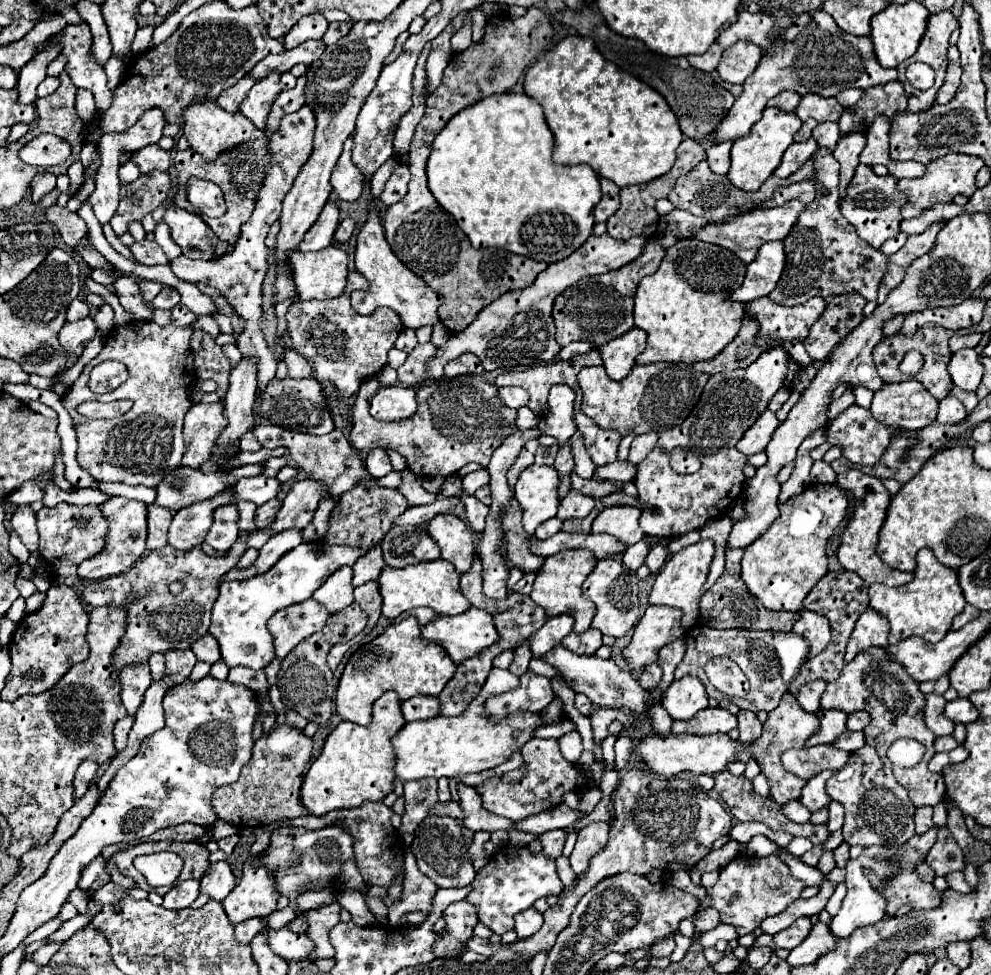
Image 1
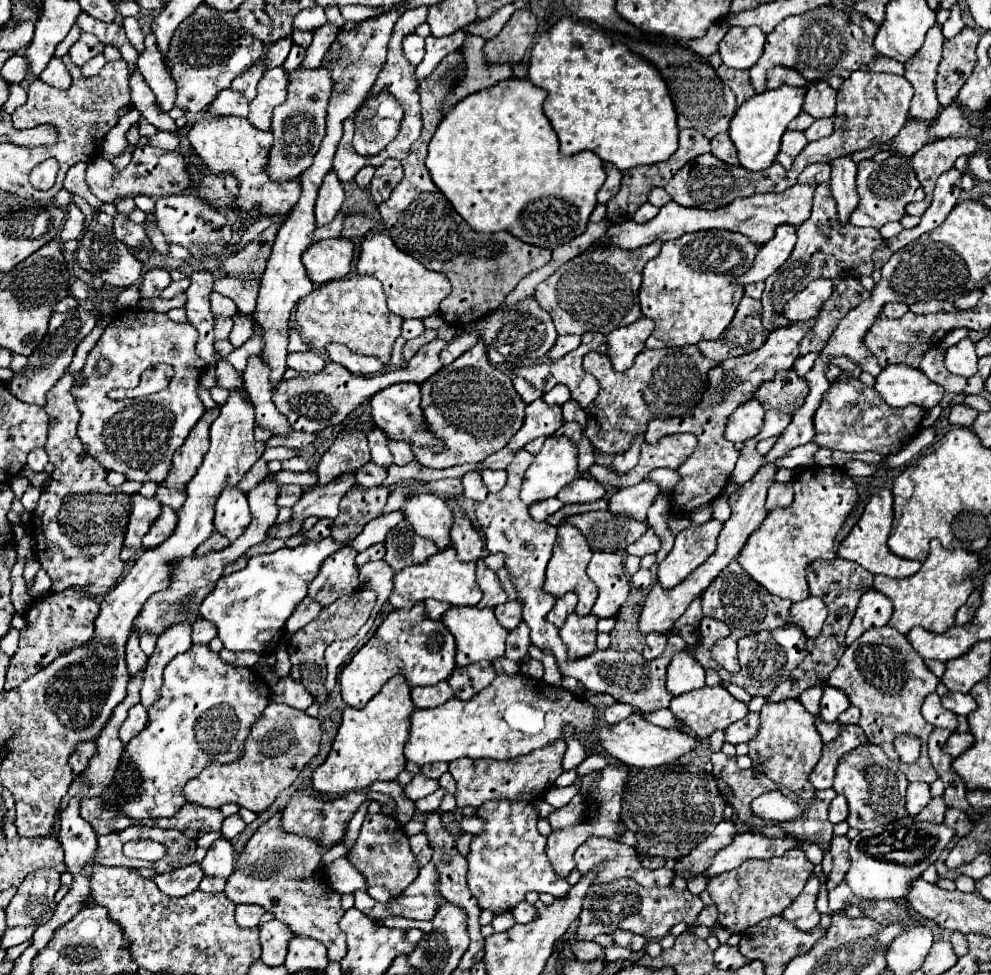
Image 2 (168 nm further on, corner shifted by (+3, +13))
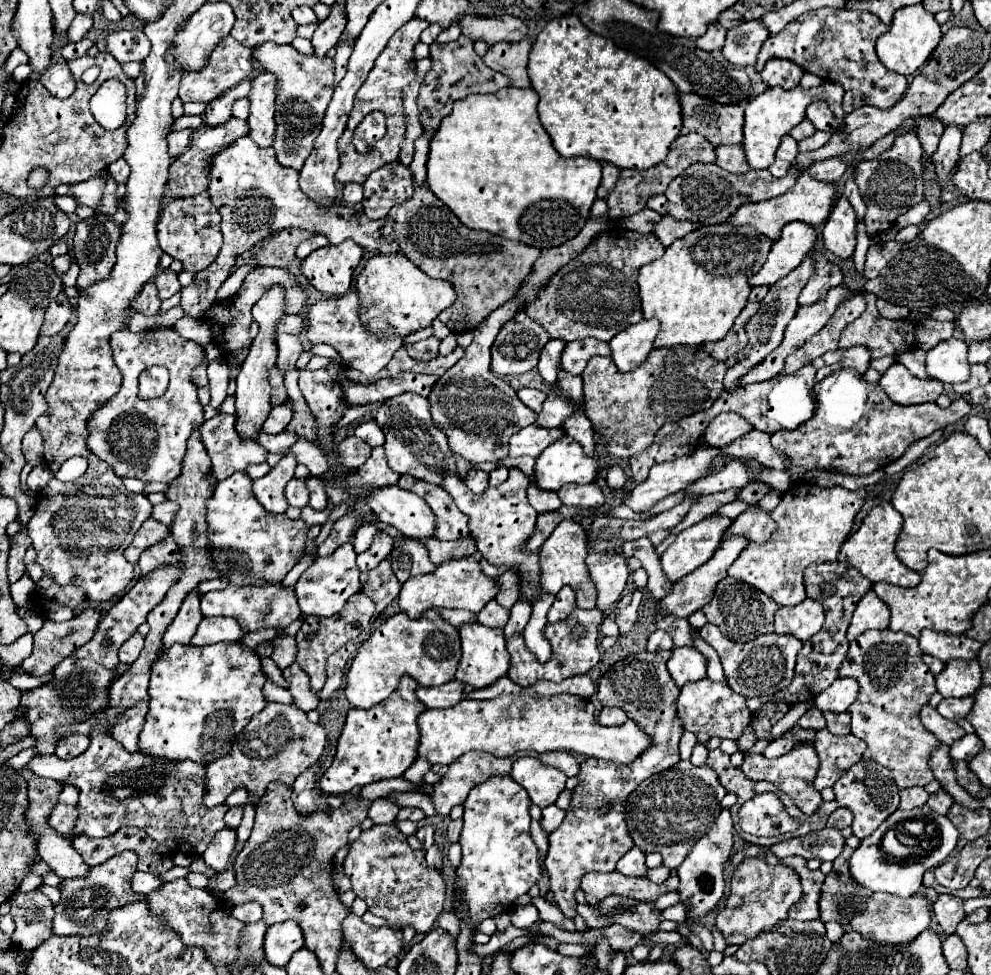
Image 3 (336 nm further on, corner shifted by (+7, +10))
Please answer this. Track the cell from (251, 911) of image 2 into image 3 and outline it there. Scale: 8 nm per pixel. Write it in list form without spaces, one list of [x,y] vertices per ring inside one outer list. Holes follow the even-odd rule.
[[[244,903],[232,907],[232,917],[236,917],[242,923],[254,923],[262,919],[262,909],[258,903]]]

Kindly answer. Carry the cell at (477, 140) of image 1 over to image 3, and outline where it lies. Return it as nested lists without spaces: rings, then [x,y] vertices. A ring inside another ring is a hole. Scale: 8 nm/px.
[[[508,87],[490,95],[470,95],[456,101],[452,113],[442,119],[440,129],[430,141],[426,183],[466,227],[548,249],[570,241],[586,225],[602,179],[602,165],[588,157],[560,157],[552,147],[550,135],[540,125],[536,105],[538,95],[530,87]]]

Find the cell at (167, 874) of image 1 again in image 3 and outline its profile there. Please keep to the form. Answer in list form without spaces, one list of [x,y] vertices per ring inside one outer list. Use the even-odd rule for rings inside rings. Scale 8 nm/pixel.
[[[124,851],[108,859],[104,865],[96,865],[92,873],[84,879],[64,879],[60,883],[62,901],[54,905],[54,933],[56,935],[88,935],[104,929],[104,917],[108,915],[108,909],[116,909],[120,905],[132,903],[132,895],[124,895],[130,889],[130,881],[134,875],[134,867],[138,863],[138,855],[134,851]],[[120,893],[120,895],[106,895]]]

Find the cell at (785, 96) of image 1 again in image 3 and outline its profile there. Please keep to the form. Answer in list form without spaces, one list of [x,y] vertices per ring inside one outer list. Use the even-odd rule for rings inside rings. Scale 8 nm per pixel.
[[[772,59],[766,63],[764,71],[762,71],[762,81],[768,87],[782,87],[782,89],[792,89],[800,83],[804,71],[786,59]]]

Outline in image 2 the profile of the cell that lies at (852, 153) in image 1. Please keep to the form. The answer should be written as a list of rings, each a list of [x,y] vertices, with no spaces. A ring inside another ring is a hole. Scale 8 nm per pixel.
[[[842,156],[832,160],[832,182],[830,192],[836,202],[838,210],[838,222],[846,224],[850,220],[852,210],[858,206],[858,194],[856,194],[856,164],[852,162],[852,156]]]

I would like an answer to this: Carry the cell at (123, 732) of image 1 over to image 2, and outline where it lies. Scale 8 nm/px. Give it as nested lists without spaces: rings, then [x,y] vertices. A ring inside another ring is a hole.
[[[136,704],[134,708],[130,708],[128,718],[124,720],[124,724],[120,728],[120,740],[124,744],[128,744],[136,734],[142,732],[142,728],[146,726],[146,722],[148,722],[148,710],[144,706]]]

